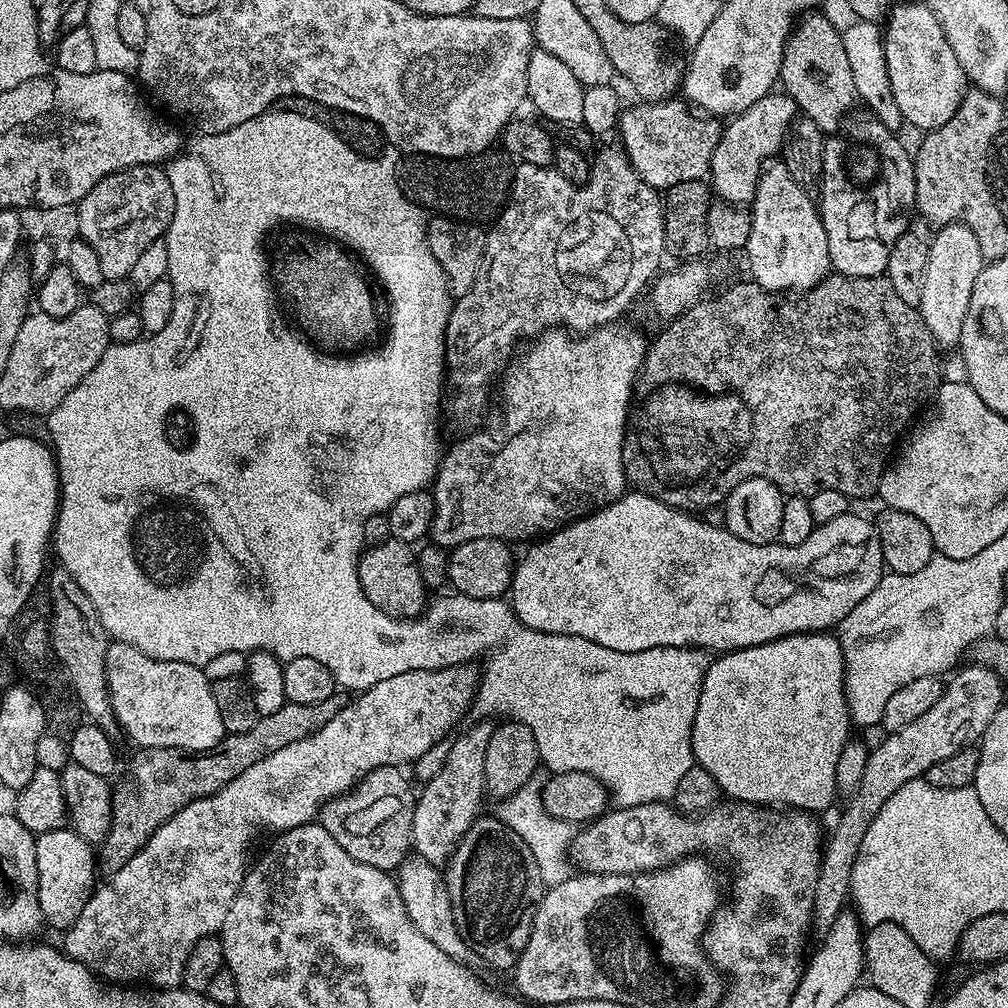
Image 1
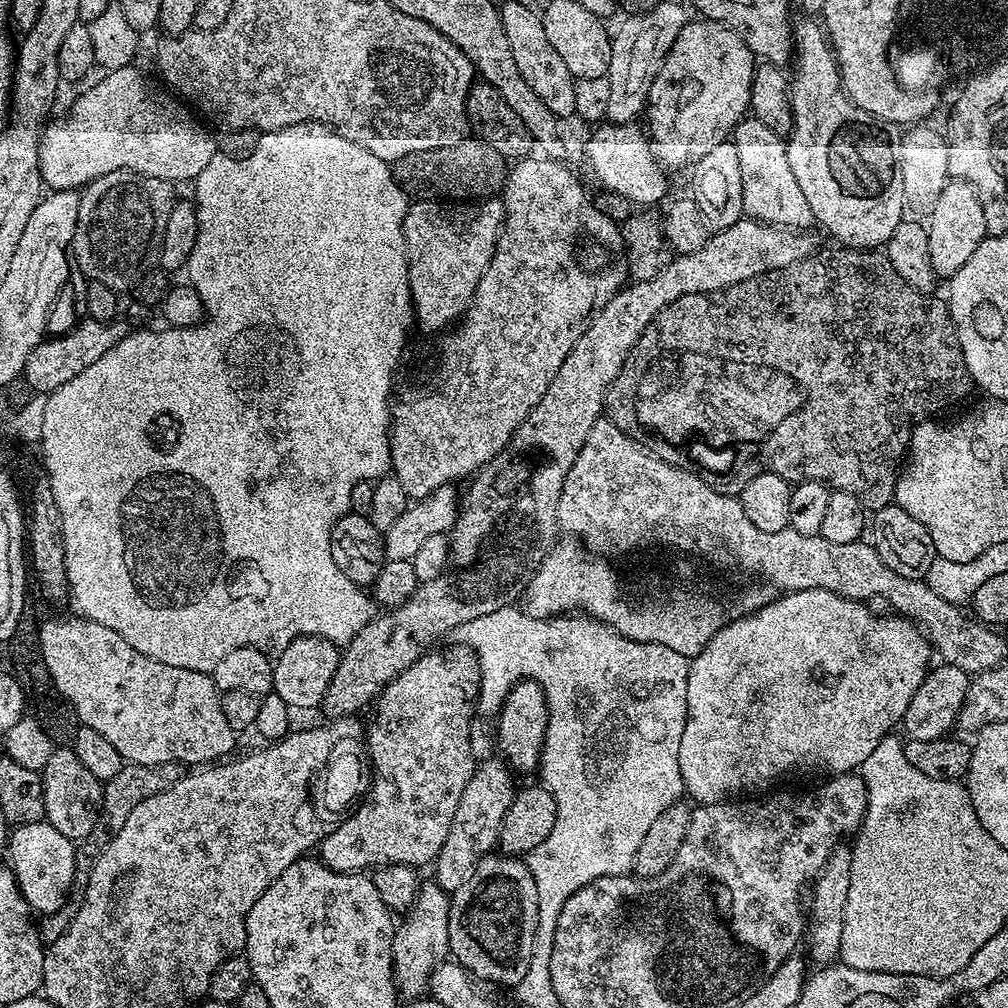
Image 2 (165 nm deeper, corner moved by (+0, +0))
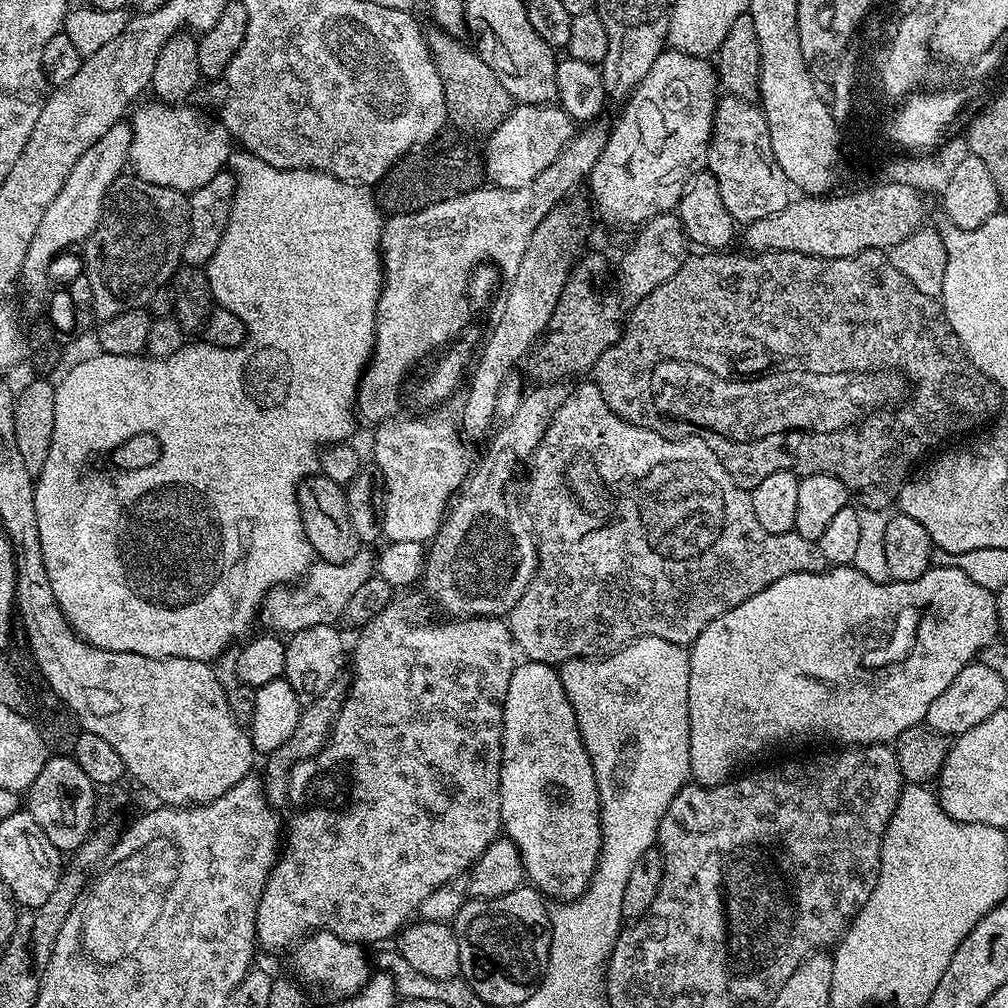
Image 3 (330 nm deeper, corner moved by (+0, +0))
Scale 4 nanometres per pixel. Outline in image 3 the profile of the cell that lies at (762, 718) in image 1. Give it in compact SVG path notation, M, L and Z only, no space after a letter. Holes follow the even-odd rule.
M832 566L822 572L786 574L786 578L778 578L778 582L754 594L754 598L746 598L742 606L734 606L734 610L714 618L714 622L710 622L690 646L688 717L691 779L697 784L722 784L737 771L735 768L739 764L754 759L759 752L775 744L788 744L791 740L808 740L812 735L821 736L824 740L837 740L840 746L895 742L902 730L910 730L927 721L930 702L934 702L934 698L938 698L938 694L950 686L950 682L954 682L956 675L967 664L973 663L980 649L997 639L999 626L993 589L989 585L974 582L961 568L932 566L918 578L891 579L887 584L870 582L866 574L851 566Z

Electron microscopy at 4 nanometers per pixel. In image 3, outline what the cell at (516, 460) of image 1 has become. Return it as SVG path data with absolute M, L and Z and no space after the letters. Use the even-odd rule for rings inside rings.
M358 550L354 558L341 564L325 560L313 562L303 578L287 586L272 588L260 604L259 623L264 623L268 627L265 629L276 634L301 632L310 626L323 624L335 625L344 615L350 594L354 594L354 590L358 590L362 582L374 575L374 556L368 552L371 551Z

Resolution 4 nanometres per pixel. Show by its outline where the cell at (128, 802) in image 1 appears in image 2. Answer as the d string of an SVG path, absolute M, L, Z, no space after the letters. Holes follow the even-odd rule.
M125 763L114 778L110 778L103 785L103 800L101 802L100 816L96 825L84 840L76 844L76 873L72 889L68 892L66 902L52 916L45 916L39 921L40 939L45 945L58 942L66 930L70 930L70 922L74 922L74 917L78 915L78 910L82 910L82 902L86 902L86 886L90 882L90 874L94 870L97 858L106 850L106 846L122 830L126 823L126 818L130 818L130 810L138 806L138 802L146 802L146 798L154 798L154 794L162 794L174 782L178 782L182 775L182 768L179 764L159 764L158 766L142 766L141 764Z

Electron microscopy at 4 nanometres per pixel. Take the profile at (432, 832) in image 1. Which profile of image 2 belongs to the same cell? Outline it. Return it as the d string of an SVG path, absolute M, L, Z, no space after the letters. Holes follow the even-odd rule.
M435 882L421 883L416 901L396 924L392 939L392 970L396 974L396 987L401 1001L421 999L425 995L432 971L449 959L448 919L452 905L449 893Z

